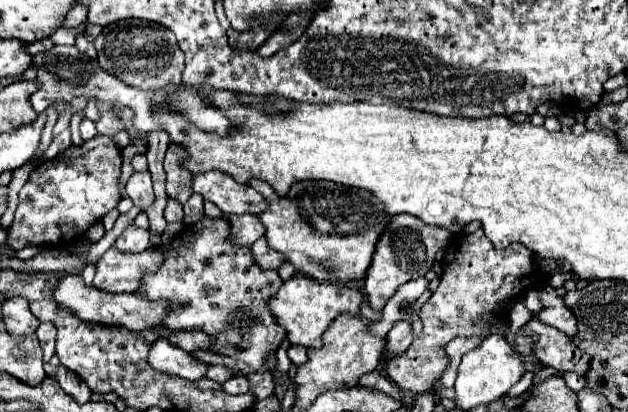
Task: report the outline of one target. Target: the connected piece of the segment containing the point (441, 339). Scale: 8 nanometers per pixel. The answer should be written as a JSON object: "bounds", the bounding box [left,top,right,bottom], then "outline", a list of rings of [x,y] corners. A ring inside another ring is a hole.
{"bounds":[384,229,546,393],"outline":[[[482,229],[474,233],[456,233],[452,235],[450,243],[454,245],[448,245],[444,253],[440,285],[420,307],[420,319],[424,323],[422,339],[414,341],[410,349],[400,357],[386,357],[384,363],[388,379],[404,391],[424,393],[434,387],[434,383],[442,377],[444,369],[450,363],[446,345],[454,337],[486,337],[490,333],[500,333],[506,337],[510,333],[508,311],[512,303],[520,299],[530,287],[538,289],[546,277],[546,273],[538,265],[538,259],[534,263],[534,253],[530,249],[524,249],[524,245],[510,245],[508,249],[498,251]],[[534,275],[536,281],[520,281]]]}

